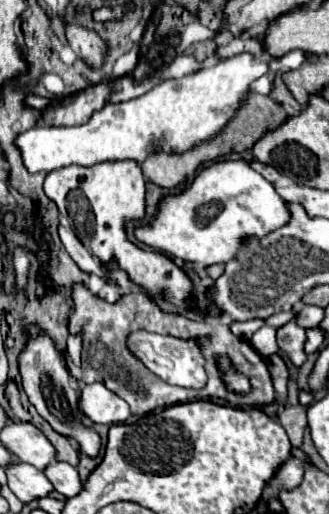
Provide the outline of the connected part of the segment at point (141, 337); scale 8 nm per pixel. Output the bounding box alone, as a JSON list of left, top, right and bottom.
[128,332,206,390]

